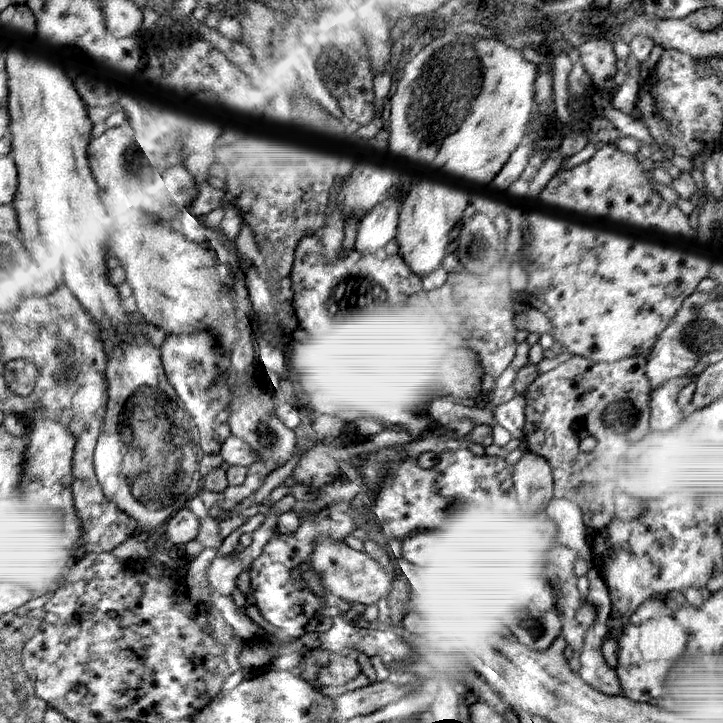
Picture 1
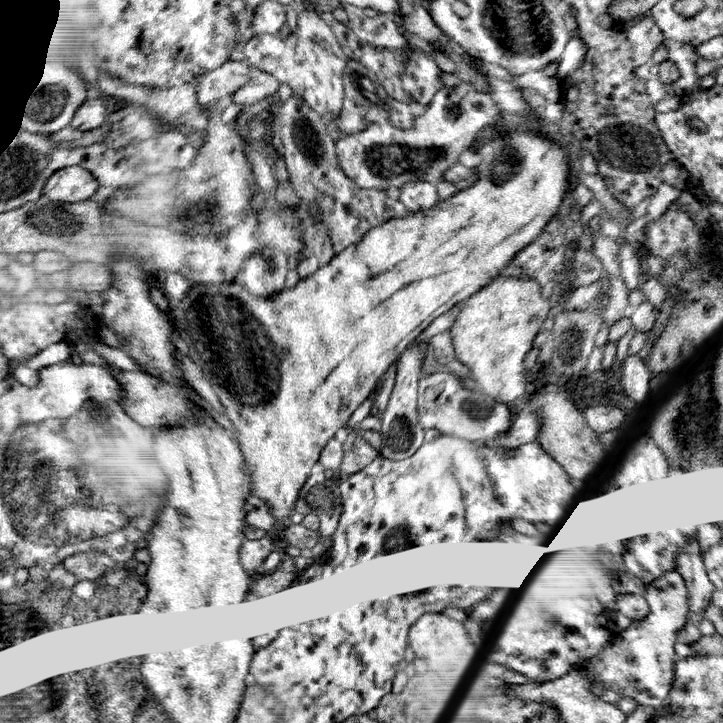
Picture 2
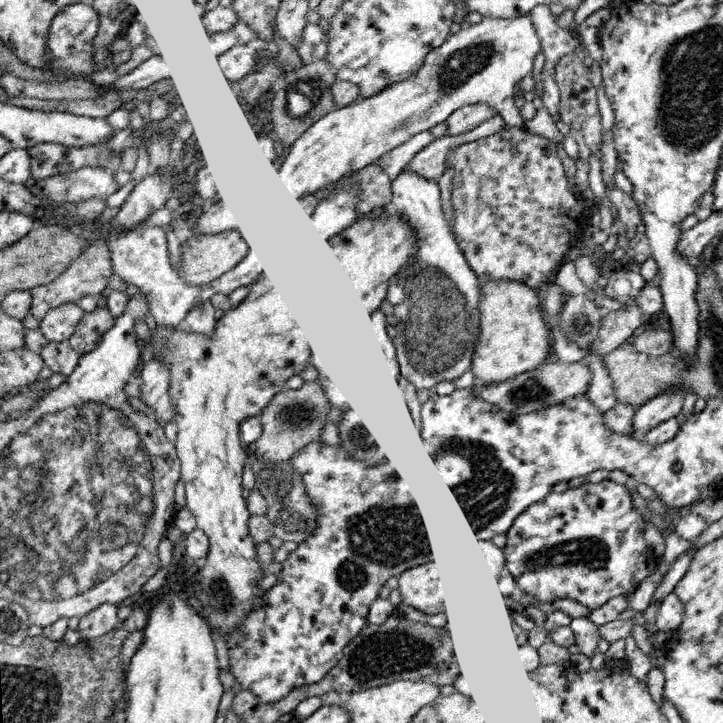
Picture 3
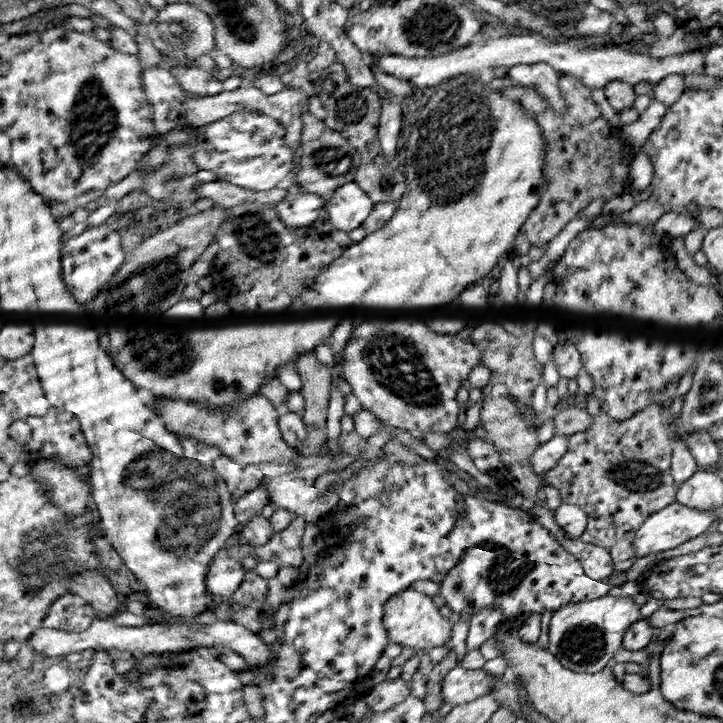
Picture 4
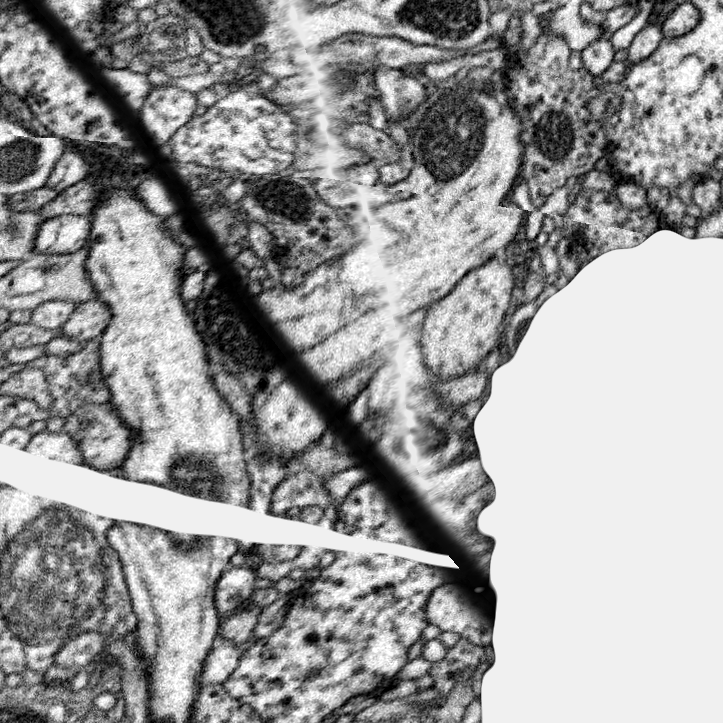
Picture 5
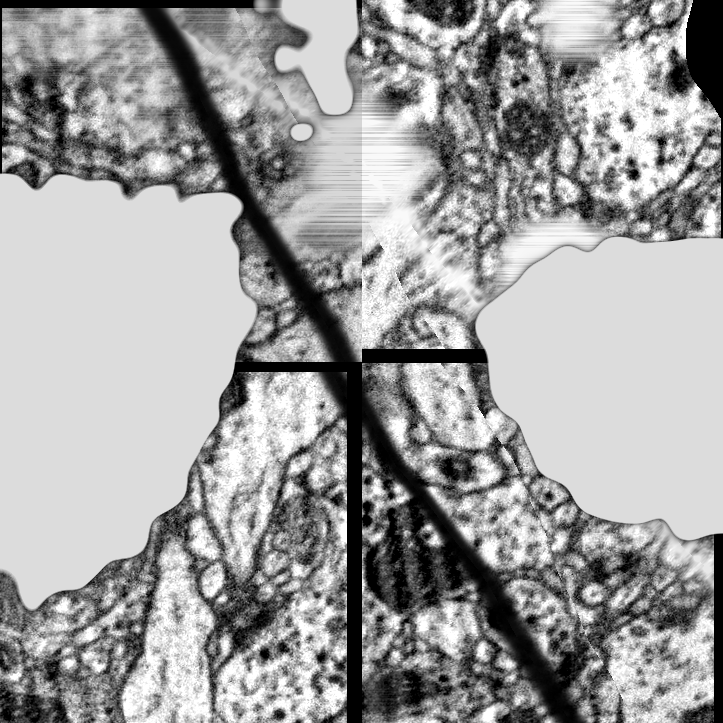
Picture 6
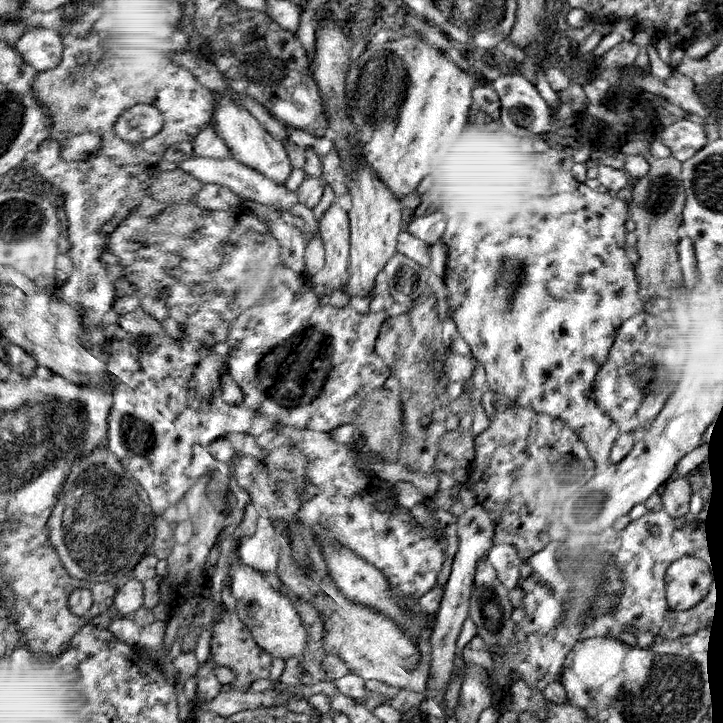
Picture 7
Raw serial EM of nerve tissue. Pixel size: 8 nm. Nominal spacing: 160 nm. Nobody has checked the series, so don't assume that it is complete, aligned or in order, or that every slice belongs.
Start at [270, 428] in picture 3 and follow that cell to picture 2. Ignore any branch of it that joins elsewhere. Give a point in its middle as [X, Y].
[358, 455]

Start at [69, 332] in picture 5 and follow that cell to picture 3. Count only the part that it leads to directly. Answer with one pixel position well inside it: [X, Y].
[58, 326]

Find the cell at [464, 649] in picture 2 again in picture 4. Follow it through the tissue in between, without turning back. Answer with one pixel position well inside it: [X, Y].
[413, 619]

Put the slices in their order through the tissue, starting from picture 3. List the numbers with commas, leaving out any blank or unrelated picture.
3, 6, 2, 5, 4, 1, 7

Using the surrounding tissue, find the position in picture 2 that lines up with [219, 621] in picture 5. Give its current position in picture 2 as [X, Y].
[245, 579]

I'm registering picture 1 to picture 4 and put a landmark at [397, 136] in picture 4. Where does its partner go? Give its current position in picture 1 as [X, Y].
[380, 100]

